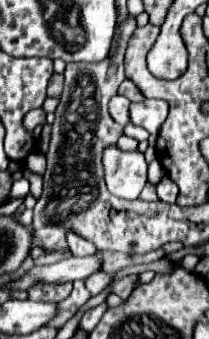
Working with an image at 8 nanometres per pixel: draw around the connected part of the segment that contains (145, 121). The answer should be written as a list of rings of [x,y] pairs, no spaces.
[[[144,100],[130,106],[130,122],[146,128],[150,134],[158,134],[168,116],[166,100]]]

